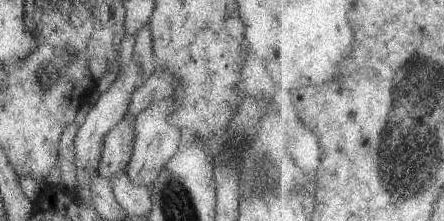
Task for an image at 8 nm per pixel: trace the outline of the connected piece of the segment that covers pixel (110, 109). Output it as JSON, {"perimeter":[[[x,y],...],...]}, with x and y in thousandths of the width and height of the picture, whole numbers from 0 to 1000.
{"perimeter":[[[297,262],[291,267],[291,276],[277,294],[273,330],[261,339],[257,367],[250,371],[241,412],[221,430],[221,443],[205,471],[200,507],[191,520],[187,566],[173,584],[173,606],[169,611],[167,633],[167,747],[173,778],[169,792],[169,837],[176,833],[180,855],[178,864],[167,855],[155,869],[155,878],[164,878],[167,891],[173,891],[182,919],[205,923],[200,887],[200,810],[221,765],[221,724],[227,697],[232,611],[243,602],[264,557],[268,557],[288,502],[291,439],[295,439],[300,403],[313,394],[313,385],[318,385],[318,376],[329,357],[327,348],[318,348],[313,330],[318,330],[318,312],[313,312],[309,276]]]}

